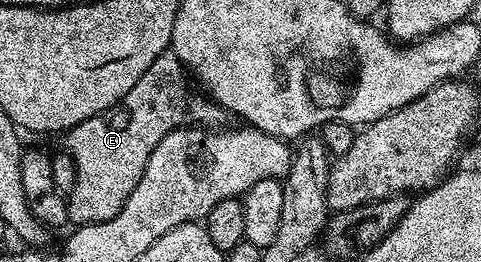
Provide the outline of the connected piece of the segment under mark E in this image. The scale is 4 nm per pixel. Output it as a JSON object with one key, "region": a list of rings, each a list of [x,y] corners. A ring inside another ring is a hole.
{"region":[[[163,51],[161,57],[145,69],[141,81],[137,81],[117,105],[89,117],[89,121],[81,121],[81,125],[66,132],[65,147],[77,165],[77,185],[73,185],[73,193],[67,199],[68,220],[82,225],[104,223],[117,217],[121,205],[129,201],[129,193],[137,189],[137,181],[141,181],[145,165],[149,165],[149,153],[161,145],[161,137],[182,127],[219,129],[226,124],[223,123],[226,119],[229,119],[226,109],[212,103],[192,86],[175,52]]]}

